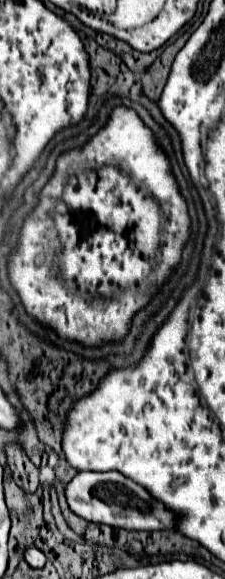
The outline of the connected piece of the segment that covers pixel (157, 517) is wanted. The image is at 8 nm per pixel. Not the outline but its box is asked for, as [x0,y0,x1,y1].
[65,471,173,531]

